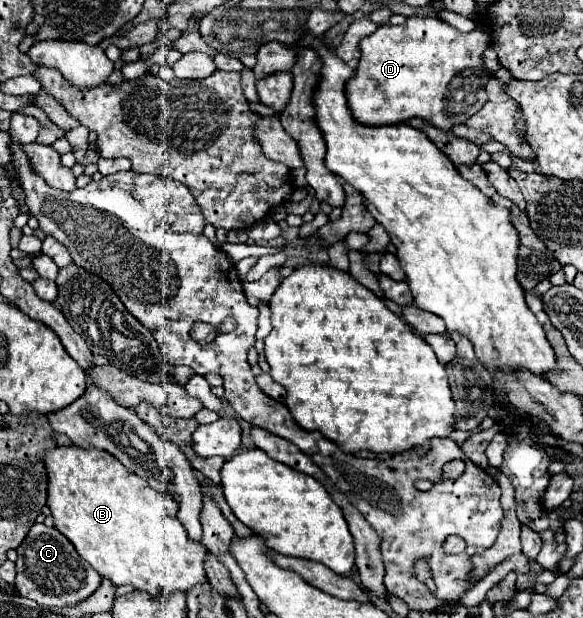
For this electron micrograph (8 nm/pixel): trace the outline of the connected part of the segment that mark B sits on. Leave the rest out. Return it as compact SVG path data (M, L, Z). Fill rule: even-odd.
M57 447L43 455L47 473L49 473L49 499L51 515L55 527L75 545L79 555L91 563L91 567L109 579L113 585L131 585L137 591L149 593L153 599L171 593L185 593L195 585L209 585L205 575L205 557L209 551L191 541L185 527L181 525L177 511L179 505L169 497L161 495L149 487L139 475L133 475L123 467L123 463L99 449L81 449L81 447Z

